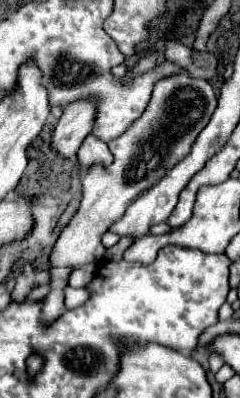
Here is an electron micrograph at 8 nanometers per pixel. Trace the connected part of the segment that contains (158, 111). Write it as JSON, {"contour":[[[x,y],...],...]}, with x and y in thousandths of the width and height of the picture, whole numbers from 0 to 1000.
{"contour":[[[729,186],[679,196],[646,211],[629,251],[604,281],[488,347],[454,352],[446,367],[479,392],[471,412],[404,432],[371,422],[338,442],[346,503],[321,538],[263,573],[221,633],[213,633],[213,734],[179,749],[179,804],[221,809],[263,779],[263,724],[279,719],[279,693],[304,668],[413,658],[438,643],[438,618],[421,613],[421,588],[513,543],[529,518],[596,487],[621,467],[654,462],[704,422],[721,422],[771,387],[788,387],[813,347],[863,317],[888,276],[904,266],[904,241],[863,201],[788,196],[779,186]]]}

